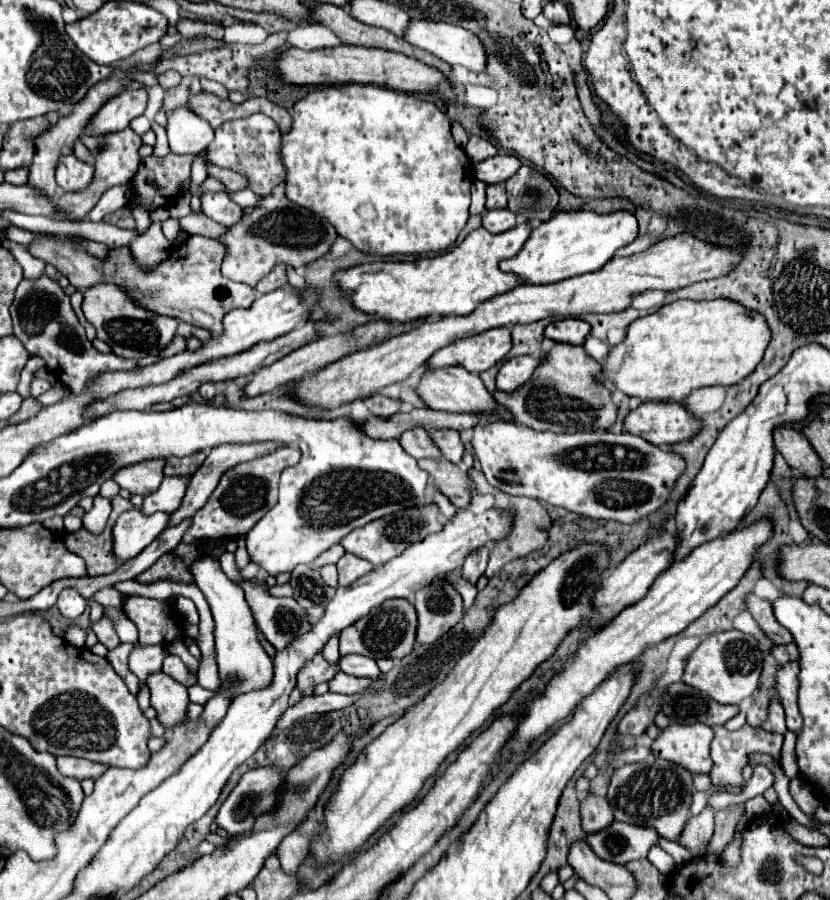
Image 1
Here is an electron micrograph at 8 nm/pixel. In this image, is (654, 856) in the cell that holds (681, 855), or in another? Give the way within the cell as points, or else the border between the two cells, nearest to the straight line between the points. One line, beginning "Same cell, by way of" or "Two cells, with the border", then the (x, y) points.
Two cells, with the border (658, 845), (660, 848), (662, 848), (662, 850), (664, 850), (664, 852), (667, 852), (675, 860), (675, 863), (677, 865)

